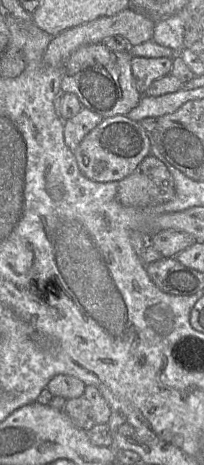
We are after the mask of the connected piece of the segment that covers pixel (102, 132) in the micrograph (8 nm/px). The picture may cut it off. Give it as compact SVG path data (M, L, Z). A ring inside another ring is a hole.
M126 115L103 119L90 131L73 151L80 172L96 182L112 182L124 179L150 154L151 143L147 132L139 122Z

